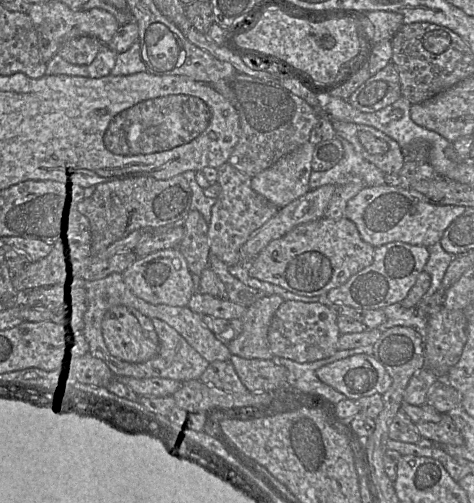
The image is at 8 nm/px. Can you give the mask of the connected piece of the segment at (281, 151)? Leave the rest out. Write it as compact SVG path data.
M235 72L211 85L232 104L240 119L240 138L227 163L250 177L308 142L311 130L319 119L317 109L284 88L280 82L262 81Z

